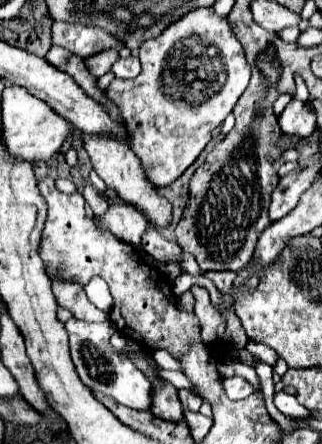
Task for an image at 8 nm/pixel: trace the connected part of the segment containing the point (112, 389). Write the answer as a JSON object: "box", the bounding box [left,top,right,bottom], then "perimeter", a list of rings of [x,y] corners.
{"box":[66,320,152,410],"perimeter":[[[68,320],[66,330],[70,336],[70,354],[72,362],[76,366],[76,372],[80,380],[94,392],[106,394],[114,398],[120,404],[126,404],[136,410],[148,410],[150,406],[150,390],[152,384],[148,380],[148,392],[146,392],[146,378],[144,374],[134,366],[134,362],[112,348],[110,336],[116,332],[116,326],[112,326],[112,320],[106,322],[84,322],[84,320]]]}

